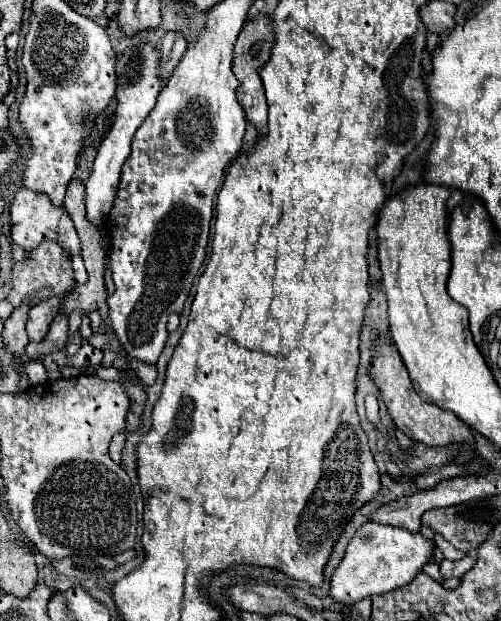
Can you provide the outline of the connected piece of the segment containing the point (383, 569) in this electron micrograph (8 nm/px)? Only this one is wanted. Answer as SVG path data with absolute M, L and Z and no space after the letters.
M366 522L358 528L356 536L350 540L342 562L336 566L330 580L330 598L342 604L354 604L366 596L384 594L406 586L420 568L430 560L432 544L424 540L420 534L410 534L404 528L384 526Z

